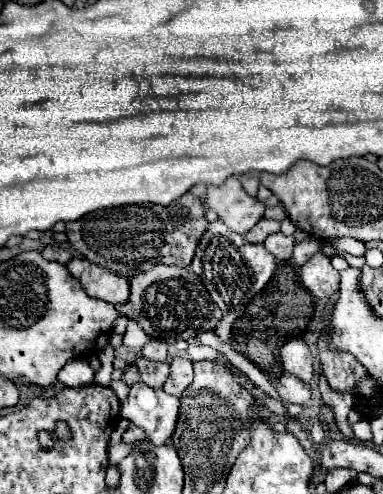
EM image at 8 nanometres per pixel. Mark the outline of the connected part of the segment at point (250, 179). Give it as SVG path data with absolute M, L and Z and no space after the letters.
M250 172L250 174L242 174L242 176L240 176L240 182L242 182L244 190L246 190L250 196L256 196L256 190L258 190L258 186L260 186L258 174L254 174L254 172Z

